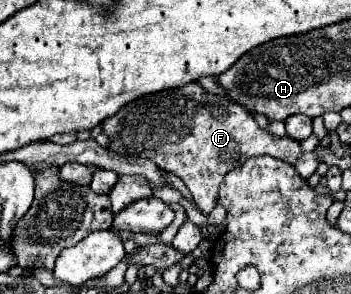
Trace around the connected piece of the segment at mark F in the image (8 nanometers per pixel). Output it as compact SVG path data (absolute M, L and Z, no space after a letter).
M198 83L150 93L128 103L116 115L102 121L102 133L110 137L112 151L152 159L164 171L180 177L202 213L210 213L216 207L224 175L248 157L272 155L294 163L302 153L298 141L260 129L250 111L232 99L204 91Z

